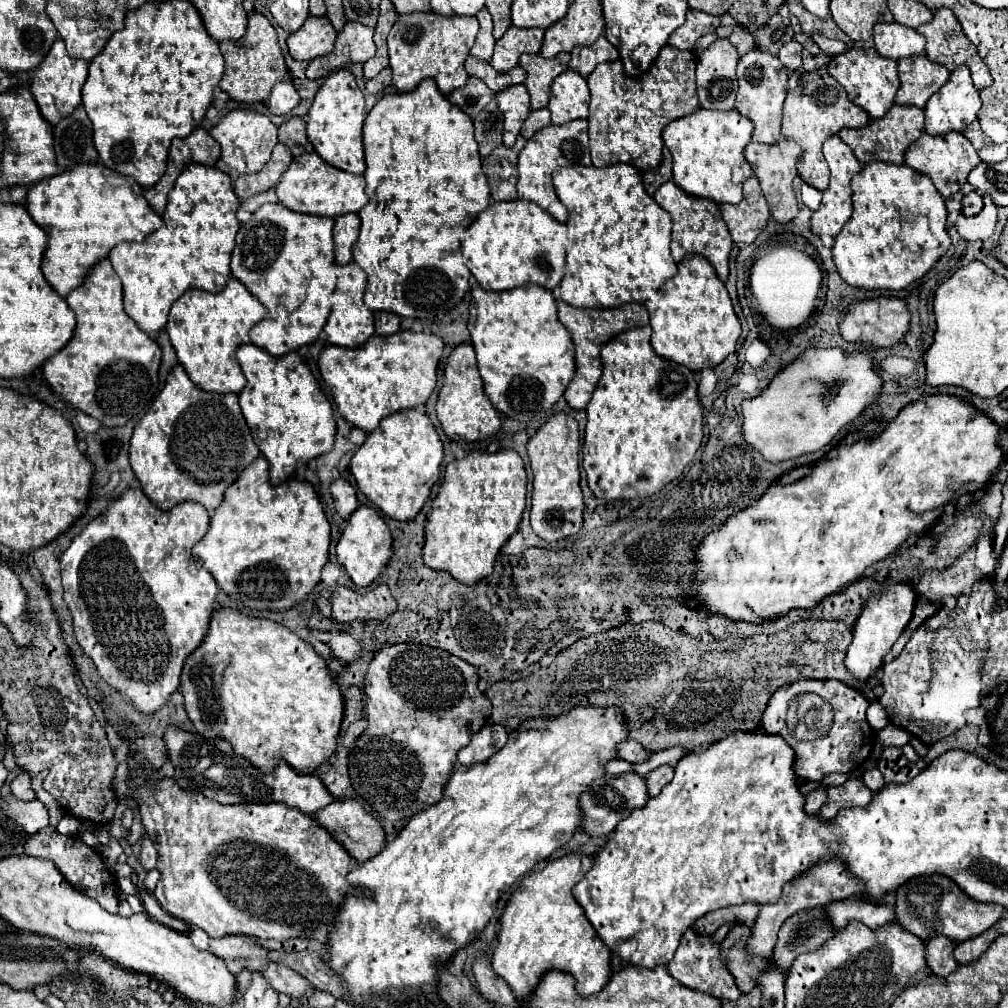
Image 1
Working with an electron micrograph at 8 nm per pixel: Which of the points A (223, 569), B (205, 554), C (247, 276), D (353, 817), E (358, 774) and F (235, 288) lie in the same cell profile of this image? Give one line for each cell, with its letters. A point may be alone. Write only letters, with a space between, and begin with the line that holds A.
A B
C
D
E
F

